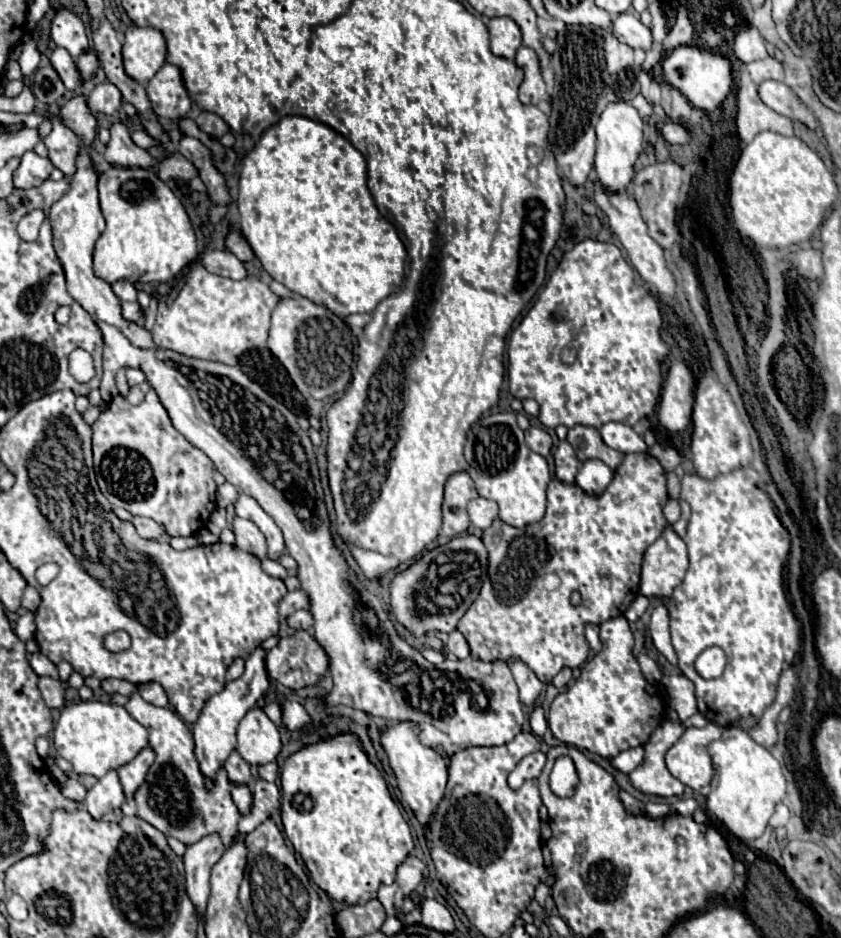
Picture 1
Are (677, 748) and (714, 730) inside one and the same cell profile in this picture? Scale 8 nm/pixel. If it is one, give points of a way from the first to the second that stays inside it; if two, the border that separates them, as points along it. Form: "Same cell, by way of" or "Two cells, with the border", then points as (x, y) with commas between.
Same cell, by way of (695, 738)

